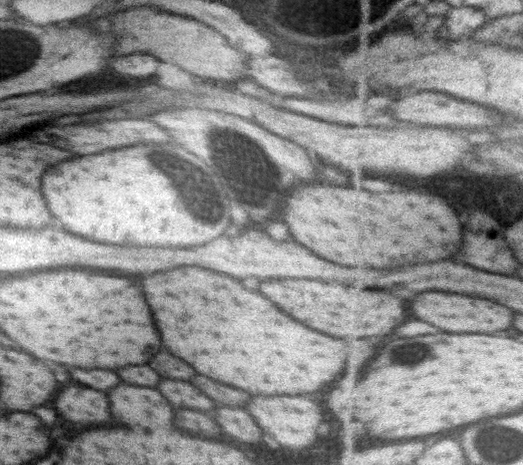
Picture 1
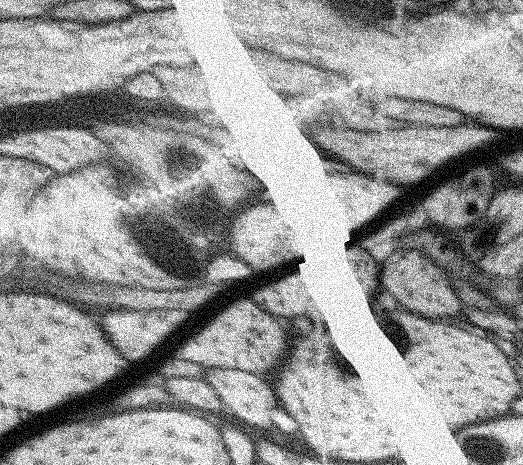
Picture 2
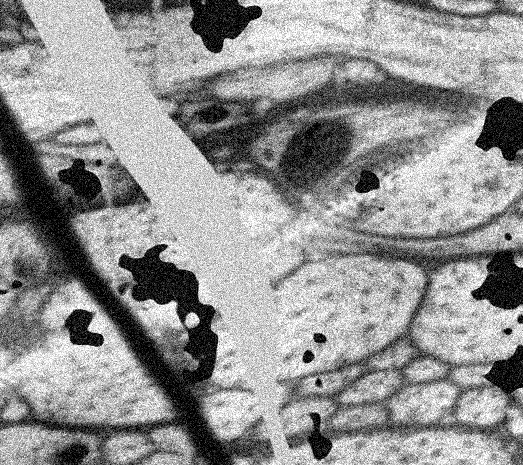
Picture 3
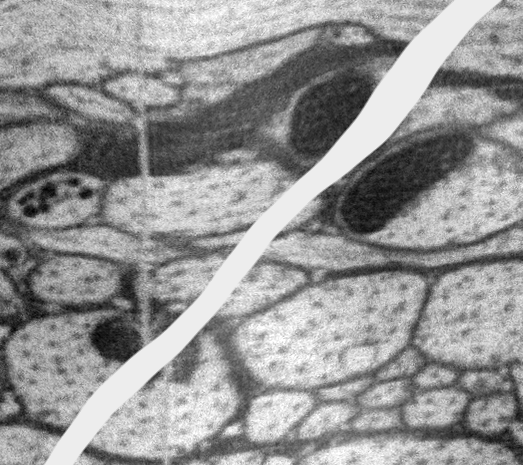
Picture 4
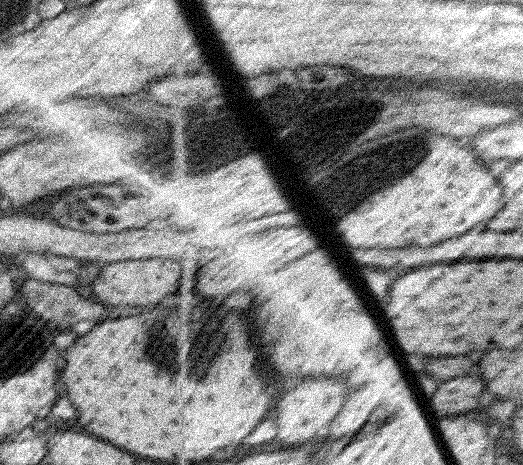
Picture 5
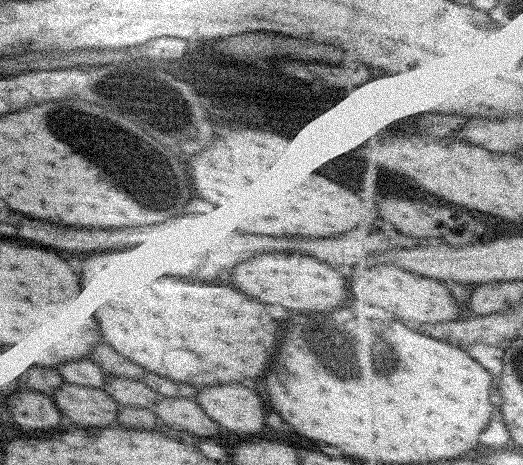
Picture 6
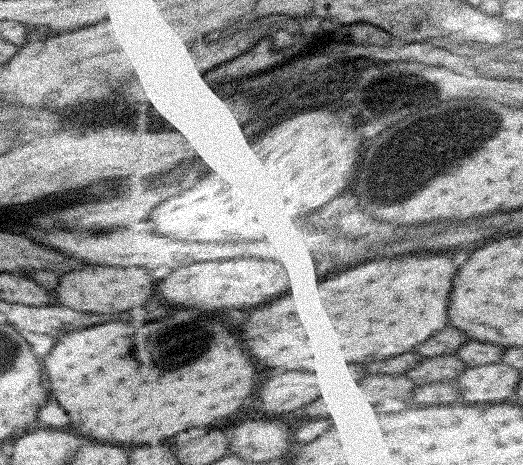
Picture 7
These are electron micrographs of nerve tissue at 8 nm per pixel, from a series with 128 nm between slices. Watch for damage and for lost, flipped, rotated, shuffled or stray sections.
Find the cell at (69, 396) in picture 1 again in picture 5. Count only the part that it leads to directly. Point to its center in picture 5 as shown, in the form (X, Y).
(461, 394)

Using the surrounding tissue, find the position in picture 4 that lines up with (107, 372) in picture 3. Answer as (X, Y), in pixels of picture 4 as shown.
(74, 379)

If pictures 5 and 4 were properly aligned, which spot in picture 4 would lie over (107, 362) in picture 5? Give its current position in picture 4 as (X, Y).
(58, 351)

